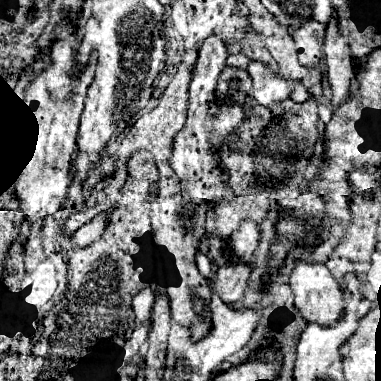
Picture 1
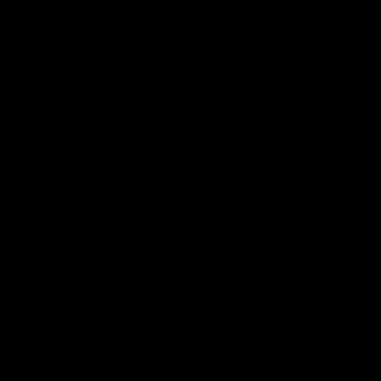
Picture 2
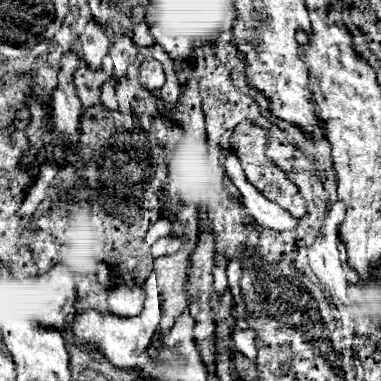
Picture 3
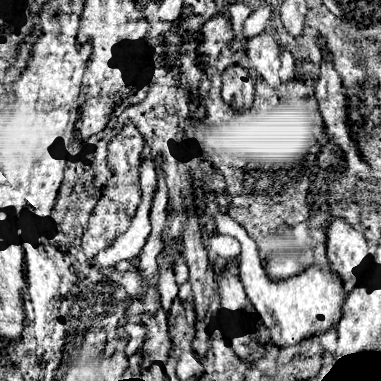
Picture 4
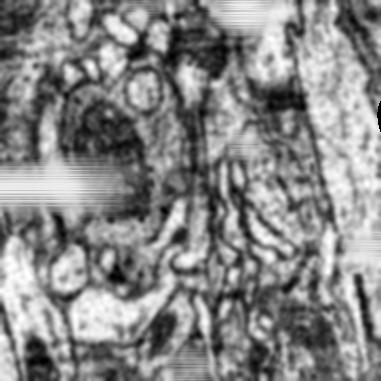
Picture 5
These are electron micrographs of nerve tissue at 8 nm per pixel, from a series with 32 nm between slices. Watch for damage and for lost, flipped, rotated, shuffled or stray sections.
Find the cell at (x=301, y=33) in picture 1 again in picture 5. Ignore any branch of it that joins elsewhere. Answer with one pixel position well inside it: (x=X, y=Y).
(x=80, y=15)

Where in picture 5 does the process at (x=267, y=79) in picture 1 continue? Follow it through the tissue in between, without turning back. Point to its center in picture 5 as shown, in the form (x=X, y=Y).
(x=113, y=60)

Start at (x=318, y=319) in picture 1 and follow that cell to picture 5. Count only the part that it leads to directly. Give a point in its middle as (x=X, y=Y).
(x=69, y=273)

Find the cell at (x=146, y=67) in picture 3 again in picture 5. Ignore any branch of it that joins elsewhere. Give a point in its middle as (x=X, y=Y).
(x=143, y=90)

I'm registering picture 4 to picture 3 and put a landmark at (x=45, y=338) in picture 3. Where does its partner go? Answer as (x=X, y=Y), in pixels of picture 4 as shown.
(x=359, y=303)

